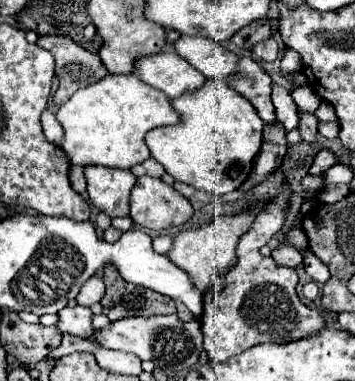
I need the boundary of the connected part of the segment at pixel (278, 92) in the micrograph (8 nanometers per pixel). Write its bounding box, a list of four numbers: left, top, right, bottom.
[272,84,298,132]

